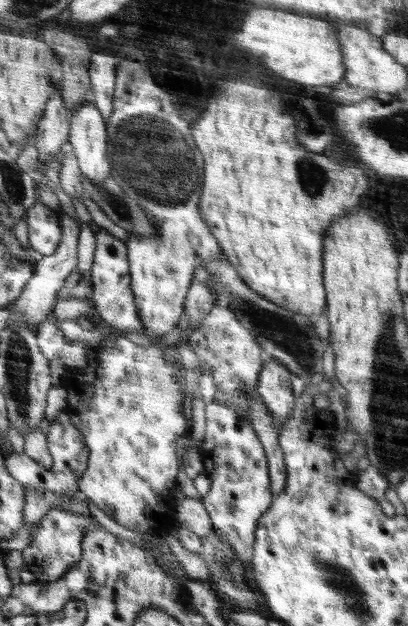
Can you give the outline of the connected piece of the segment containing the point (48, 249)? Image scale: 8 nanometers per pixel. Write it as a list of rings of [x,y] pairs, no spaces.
[[[37,200],[27,211],[30,248],[46,257],[53,255],[62,242],[62,224],[55,210]]]

